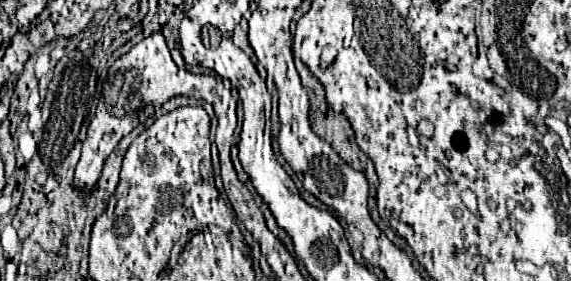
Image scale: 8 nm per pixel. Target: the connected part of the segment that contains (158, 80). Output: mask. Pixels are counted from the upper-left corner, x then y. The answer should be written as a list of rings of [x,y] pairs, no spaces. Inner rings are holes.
[[[161,32],[151,34],[149,38],[135,44],[125,56],[115,60],[115,64],[109,68],[109,76],[103,82],[103,94],[97,104],[97,114],[89,124],[87,138],[83,142],[81,158],[75,166],[75,178],[73,184],[79,192],[93,192],[97,190],[97,182],[105,164],[105,158],[113,152],[113,148],[119,144],[123,136],[127,136],[135,126],[143,124],[163,102],[167,102],[173,96],[192,96],[204,100],[213,106],[215,116],[219,122],[215,144],[219,150],[219,164],[221,164],[221,178],[223,182],[237,180],[235,168],[229,158],[229,148],[233,140],[233,130],[237,126],[237,101],[232,97],[220,78],[208,75],[192,74],[185,71],[181,74],[177,64],[173,62],[169,48],[165,44],[165,38]]]

